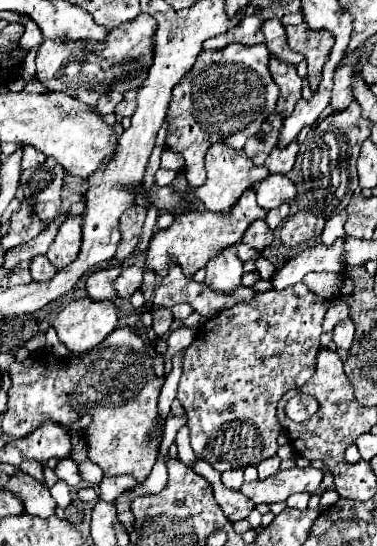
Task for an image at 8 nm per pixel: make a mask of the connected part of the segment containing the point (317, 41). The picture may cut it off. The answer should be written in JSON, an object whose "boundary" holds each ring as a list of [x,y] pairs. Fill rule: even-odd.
{"boundary":[[[291,25],[287,27],[287,43],[293,51],[301,53],[309,63],[307,79],[311,91],[317,89],[321,81],[321,69],[327,63],[335,37],[331,31],[313,31],[307,25]]]}

